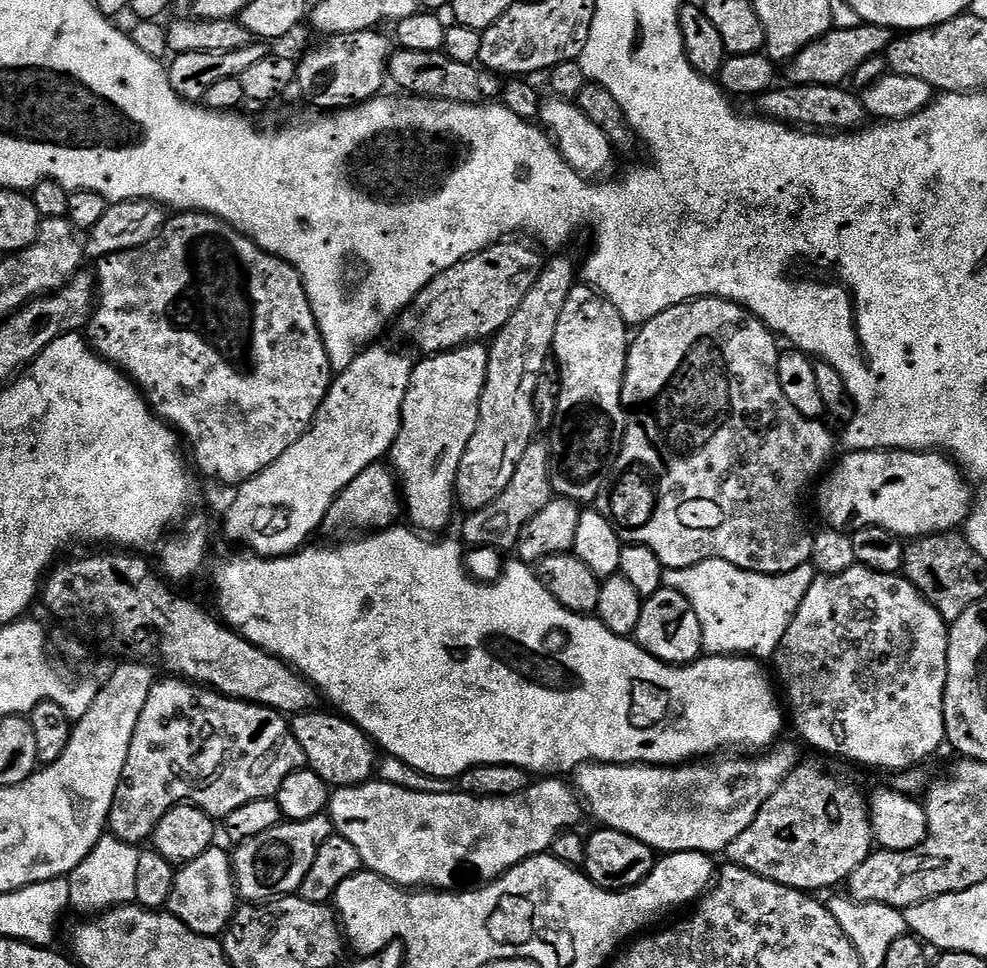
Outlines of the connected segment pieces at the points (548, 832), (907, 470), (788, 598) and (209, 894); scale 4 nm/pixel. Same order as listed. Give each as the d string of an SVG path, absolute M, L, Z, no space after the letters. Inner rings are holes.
M544 778L541 784L536 782L529 783L525 792L519 792L506 798L486 798L465 796L459 790L453 792L411 792L408 788L398 788L394 784L376 784L369 782L367 784L355 784L352 788L338 788L329 795L326 815L332 821L333 829L342 837L349 840L358 850L360 863L367 871L375 872L381 880L388 881L393 886L399 886L404 890L476 890L485 884L491 884L493 880L499 880L505 872L510 871L514 866L518 866L524 860L529 860L535 856L543 856L551 849L552 843L556 841L561 834L575 829L576 823L582 816L582 804L573 794L573 791L563 784L560 778Z
M939 451L848 452L834 468L815 489L816 508L829 529L884 528L897 538L919 538L951 533L967 521L969 487L960 469Z
M707 560L701 564L695 564L689 568L674 568L665 571L663 587L672 588L675 592L681 592L683 596L690 602L690 606L694 610L694 614L698 616L700 629L702 630L702 638L704 639L703 651L714 656L732 656L743 658L760 658L758 656L775 657L778 642L782 642L782 634L786 634L786 630L790 626L792 616L796 612L796 605L804 597L808 591L809 581L804 580L805 573L803 571L787 572L784 576L757 576L755 574L732 574L736 576L724 576L726 565L723 560Z
M219 847L208 848L206 854L194 858L194 862L183 865L177 871L176 881L166 905L167 911L175 916L180 923L186 925L189 932L199 936L219 937L227 929L228 925L232 923L232 917L238 911L238 893L236 891L236 881L232 875L232 861L229 853L224 853L223 850L225 851L225 849L223 847L220 847L220 849Z

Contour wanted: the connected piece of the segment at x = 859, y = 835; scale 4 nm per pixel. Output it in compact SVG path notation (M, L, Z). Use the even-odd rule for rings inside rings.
M797 763L758 810L754 822L730 842L726 860L775 884L816 894L819 888L843 885L873 851L865 801L863 804L854 789L839 784L822 769Z

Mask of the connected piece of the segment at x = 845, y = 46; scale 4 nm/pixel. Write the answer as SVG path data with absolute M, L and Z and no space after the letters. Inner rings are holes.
M857 23L857 28L837 27L827 32L820 40L815 40L787 61L789 85L813 84L814 86L840 86L851 77L853 72L862 66L862 62L875 60L881 54L887 53L888 45L894 36L889 29L878 28L874 24Z

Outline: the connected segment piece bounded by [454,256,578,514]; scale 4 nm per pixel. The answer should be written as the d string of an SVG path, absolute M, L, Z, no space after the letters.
M564 256L549 264L547 261L526 298L518 302L518 310L514 310L506 326L491 337L476 429L466 446L466 454L462 454L456 475L454 500L459 507L461 504L465 508L465 513L471 514L490 506L490 502L506 490L514 466L518 466L522 454L526 454L528 445L533 443L532 424L528 421L532 416L532 394L528 386L530 382L539 380L544 363L547 360L549 363L558 314L562 314L562 306L577 283L576 272L578 276L577 265L575 268Z

